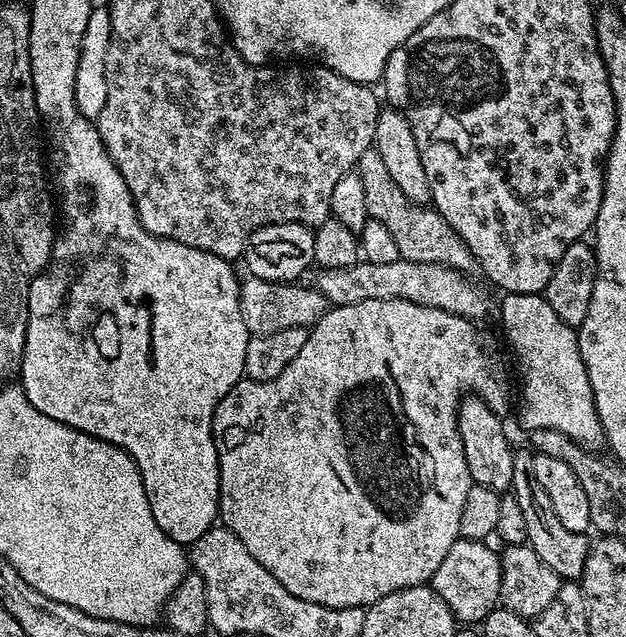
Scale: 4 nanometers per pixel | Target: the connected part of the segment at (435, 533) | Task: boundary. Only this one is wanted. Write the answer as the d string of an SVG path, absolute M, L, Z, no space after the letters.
M400 298L362 300L358 304L332 306L316 321L316 325L309 329L306 344L302 344L302 352L298 352L298 356L294 356L294 360L290 360L290 364L286 364L286 369L283 372L278 372L278 376L274 376L274 380L259 382L245 376L234 384L234 388L230 388L230 392L226 392L226 396L222 396L212 421L212 435L218 452L218 468L220 469L220 513L218 518L230 532L234 532L234 536L238 536L238 540L242 540L242 544L246 544L246 552L250 552L250 556L254 556L254 560L258 560L258 564L262 564L262 568L266 568L266 572L270 572L270 576L274 576L274 580L278 580L282 584L282 588L286 588L286 592L298 596L298 600L310 600L314 604L322 604L326 608L341 610L355 606L367 608L378 600L382 600L382 596L390 596L390 592L431 583L434 572L438 572L438 564L442 564L442 560L446 560L446 552L450 552L450 548L460 538L462 504L466 504L466 492L470 492L470 488L474 485L470 472L466 468L466 452L462 448L462 436L458 436L458 420L456 419L456 410L465 393L464 382L468 382L469 388L472 389L469 391L492 410L503 411L503 406L508 406L511 402L513 405L514 402L512 382L508 379L508 366L504 363L504 354L496 347L495 336L480 326L482 325L477 324L473 319L464 318L461 314L443 311L442 308L423 306L420 303L412 303L410 300Z

